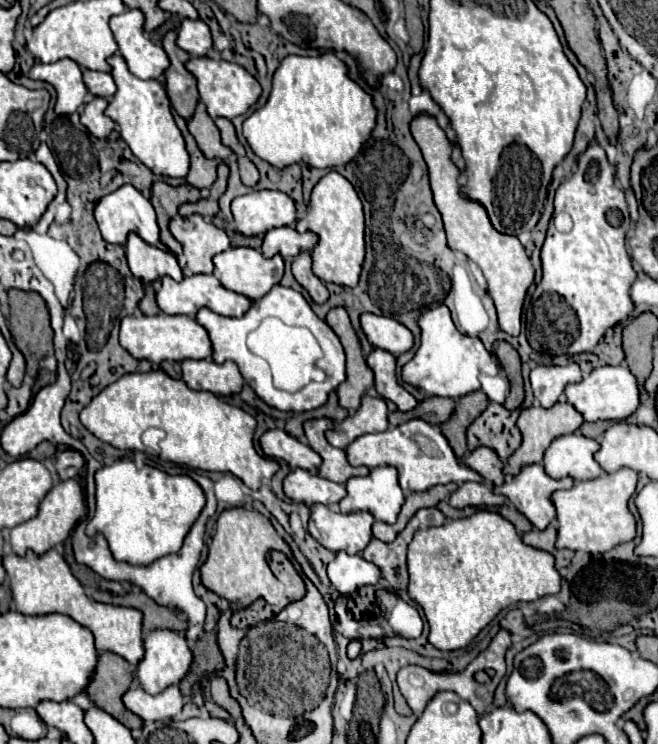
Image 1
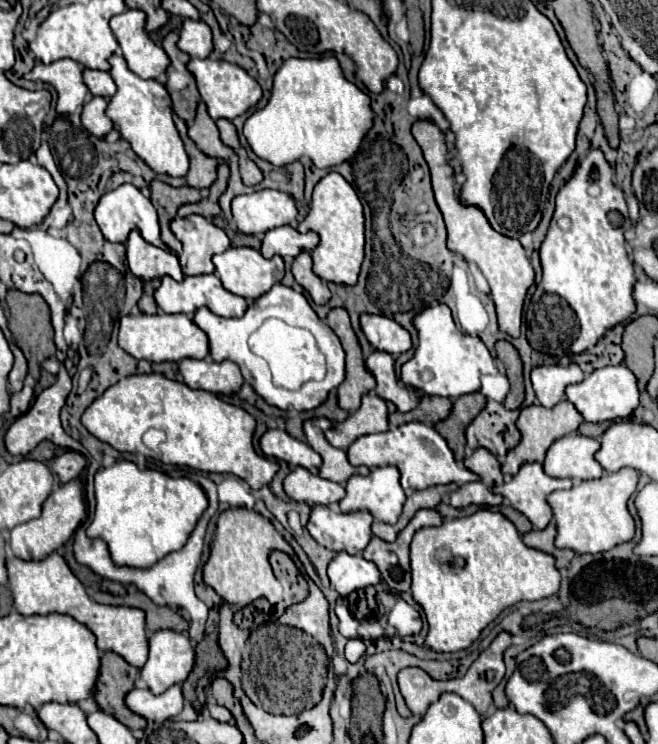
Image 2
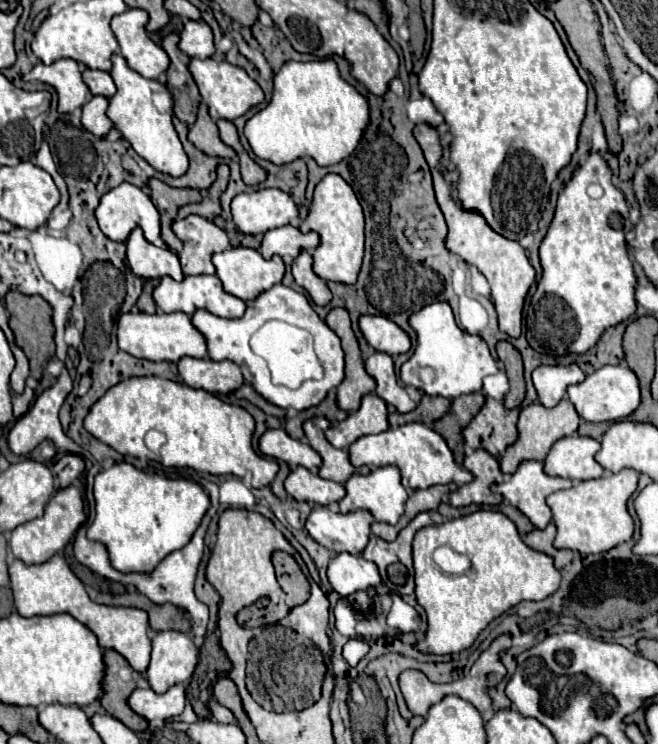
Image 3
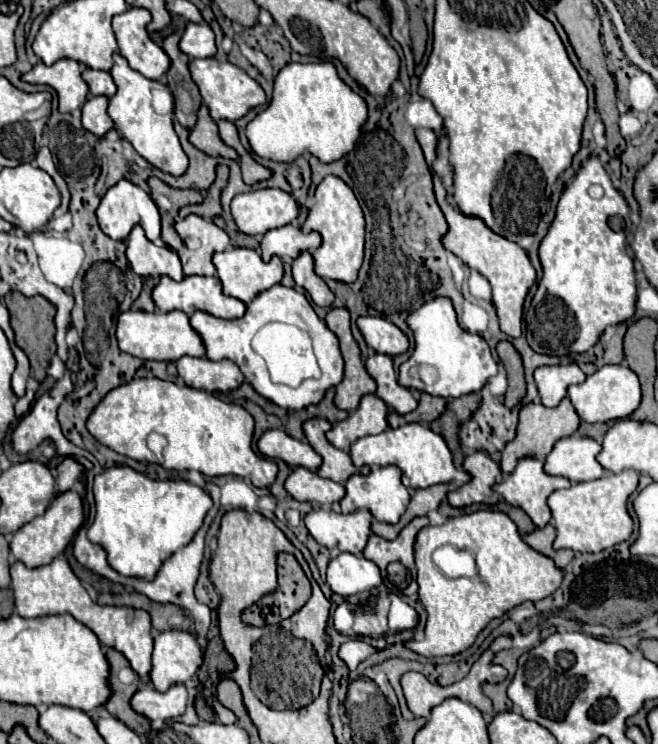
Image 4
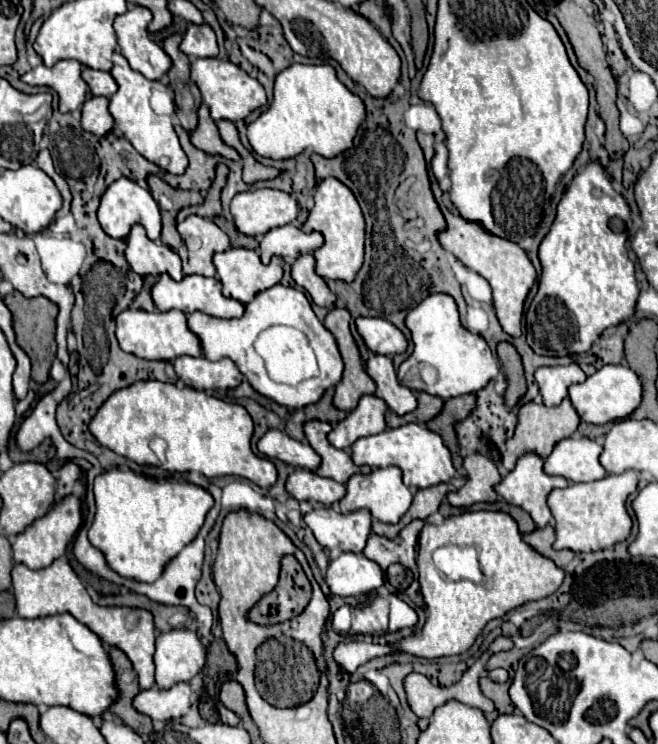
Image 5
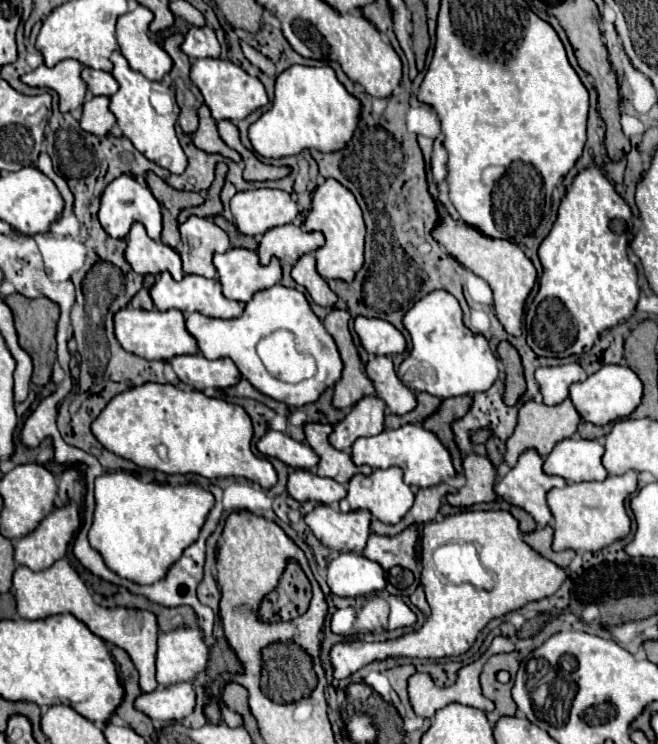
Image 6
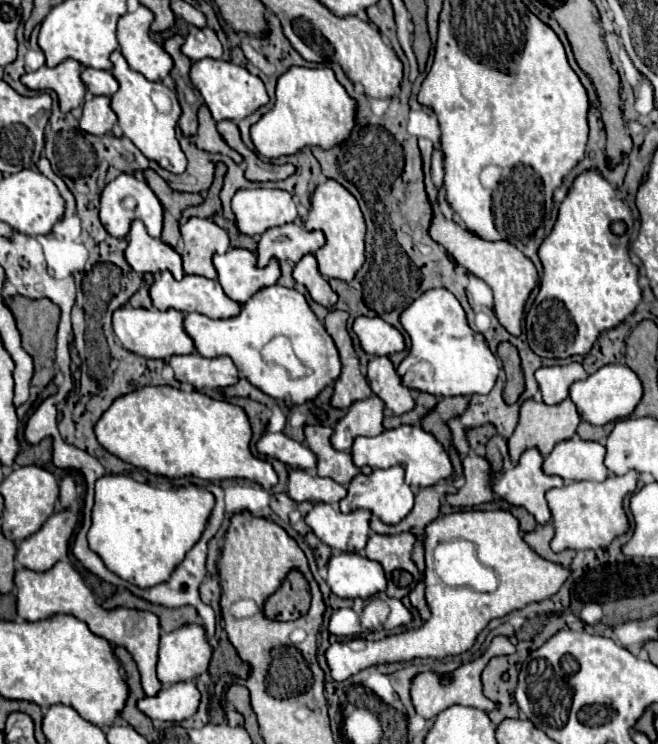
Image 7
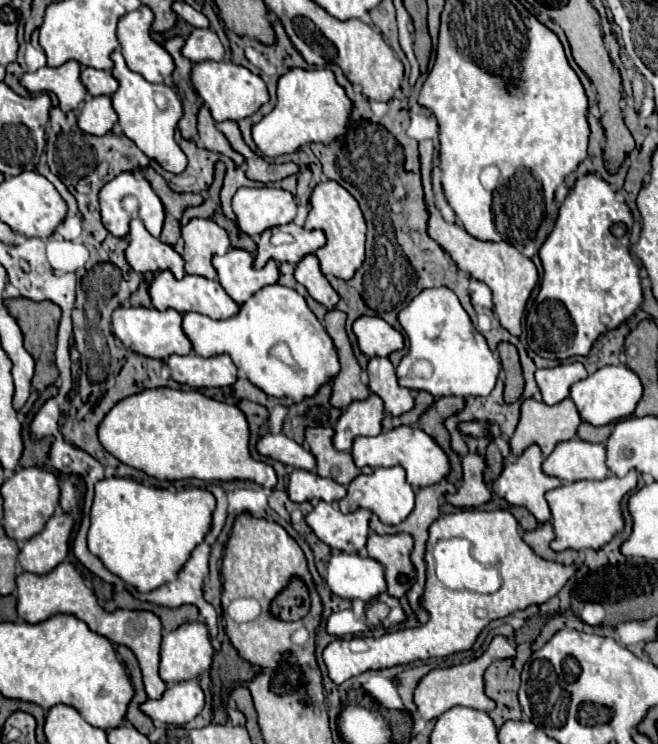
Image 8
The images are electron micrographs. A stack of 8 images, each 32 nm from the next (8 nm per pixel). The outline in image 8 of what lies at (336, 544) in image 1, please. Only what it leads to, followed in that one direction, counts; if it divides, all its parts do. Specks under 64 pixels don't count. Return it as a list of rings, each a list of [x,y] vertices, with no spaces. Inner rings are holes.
[[[318,502],[306,516],[306,524],[330,548],[336,548],[340,552],[358,552],[366,546],[370,516],[372,512],[364,508],[342,514],[328,502]]]

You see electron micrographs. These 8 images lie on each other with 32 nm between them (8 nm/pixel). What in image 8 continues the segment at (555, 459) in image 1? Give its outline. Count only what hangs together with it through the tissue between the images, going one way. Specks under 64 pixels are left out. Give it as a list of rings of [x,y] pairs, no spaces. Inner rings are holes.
[[[576,436],[564,444],[556,444],[554,452],[544,460],[542,470],[562,482],[604,480],[608,476],[604,460],[606,448],[602,444],[584,442]]]

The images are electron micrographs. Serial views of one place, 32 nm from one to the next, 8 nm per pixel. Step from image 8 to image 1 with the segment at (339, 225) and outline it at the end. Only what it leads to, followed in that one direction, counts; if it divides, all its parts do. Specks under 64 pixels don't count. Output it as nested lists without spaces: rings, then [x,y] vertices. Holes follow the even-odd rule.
[[[328,172],[312,190],[310,210],[296,224],[298,232],[314,232],[318,234],[318,244],[312,250],[314,274],[332,284],[356,288],[364,262],[364,212],[362,202],[352,188],[352,184],[340,176],[338,172]]]

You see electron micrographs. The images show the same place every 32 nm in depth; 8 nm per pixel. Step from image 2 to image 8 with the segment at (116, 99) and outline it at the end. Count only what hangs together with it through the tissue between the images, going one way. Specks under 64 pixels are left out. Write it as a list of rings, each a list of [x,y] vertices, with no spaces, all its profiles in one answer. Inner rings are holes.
[[[120,50],[112,52],[112,62],[114,62],[114,68],[112,68],[112,76],[116,76],[120,88],[116,90],[116,94],[112,96],[112,108],[116,110],[118,114],[118,122],[122,126],[122,132],[150,158],[150,160],[156,160],[164,170],[168,172],[184,172],[186,168],[186,160],[184,160],[184,152],[180,150],[176,138],[174,138],[174,132],[176,132],[176,126],[178,126],[178,120],[182,116],[182,104],[180,104],[180,98],[176,96],[176,92],[172,88],[168,88],[166,84],[152,84],[148,80],[144,80],[144,76],[132,72],[128,66],[126,66],[126,60],[124,56],[120,54]],[[154,92],[162,92],[166,94],[168,98],[168,108],[166,110],[160,110],[156,108],[154,104],[154,98],[152,94]]]

